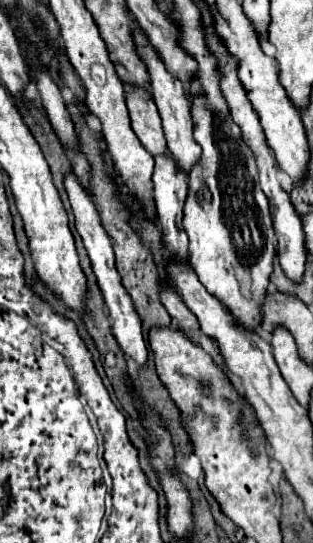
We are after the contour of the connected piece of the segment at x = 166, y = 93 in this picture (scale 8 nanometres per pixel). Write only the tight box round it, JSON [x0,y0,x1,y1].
[134,29,200,175]

